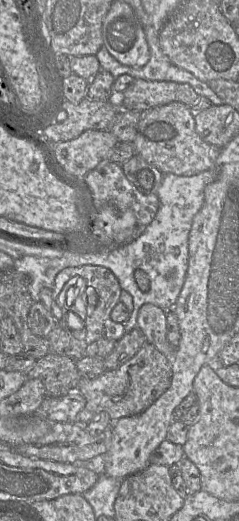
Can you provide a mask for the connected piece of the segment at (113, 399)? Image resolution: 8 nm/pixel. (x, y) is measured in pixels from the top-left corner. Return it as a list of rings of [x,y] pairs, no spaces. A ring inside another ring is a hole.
[[[147,342],[134,357],[119,368],[105,371],[96,378],[80,379],[77,388],[85,397],[86,405],[79,412],[76,423],[87,425],[101,412],[107,412],[112,421],[138,415],[169,388],[171,381],[171,362],[154,345]]]

